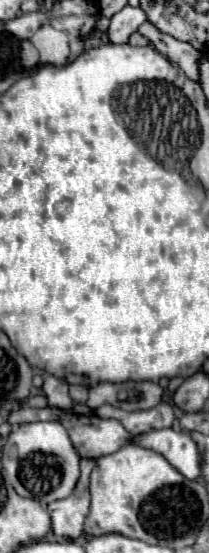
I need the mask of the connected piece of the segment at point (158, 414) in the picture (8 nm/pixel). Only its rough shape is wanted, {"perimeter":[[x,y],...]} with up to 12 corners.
{"perimeter":[[166,402],[126,412],[116,406],[96,410],[100,418],[120,420],[130,434],[170,428],[174,410]]}

